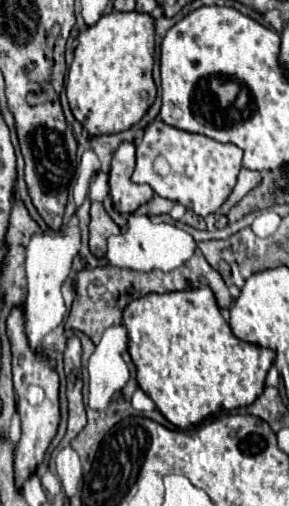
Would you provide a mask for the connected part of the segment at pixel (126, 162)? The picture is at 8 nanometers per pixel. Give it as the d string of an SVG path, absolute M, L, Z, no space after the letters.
M122 142L112 158L110 168L110 196L114 210L120 214L130 214L138 206L146 204L154 190L150 186L140 186L132 182L132 172L136 164L136 146L134 142Z

